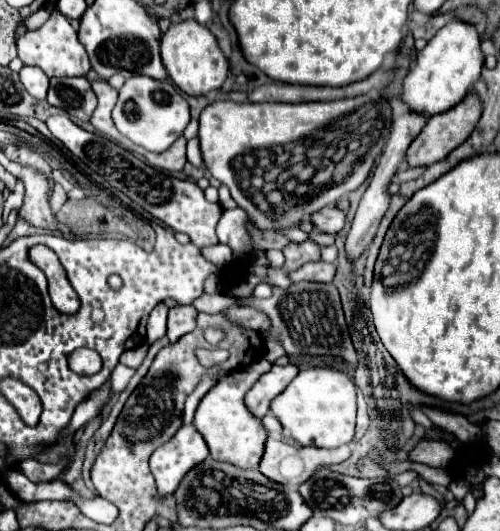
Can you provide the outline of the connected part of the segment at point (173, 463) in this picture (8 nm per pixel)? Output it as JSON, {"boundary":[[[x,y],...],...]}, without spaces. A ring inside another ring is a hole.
{"boundary":[[[181,426],[179,432],[151,456],[151,472],[157,480],[159,494],[175,492],[183,474],[187,474],[191,466],[197,466],[207,456],[209,448],[195,426]]]}

